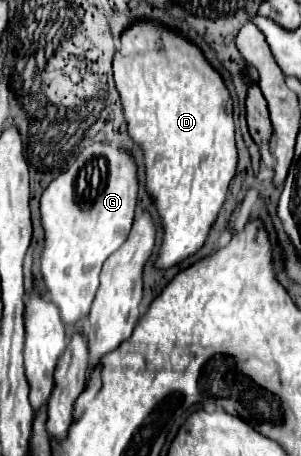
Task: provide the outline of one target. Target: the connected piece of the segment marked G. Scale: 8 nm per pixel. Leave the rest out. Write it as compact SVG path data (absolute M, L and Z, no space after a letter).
M106 141L92 143L84 147L78 157L68 165L64 173L60 173L44 191L40 199L42 223L46 231L46 245L40 259L42 275L48 287L48 297L60 307L60 315L64 325L76 325L82 317L90 313L90 305L94 301L98 289L98 277L104 261L126 241L134 209L138 201L138 165L130 151L122 147L112 147Z

